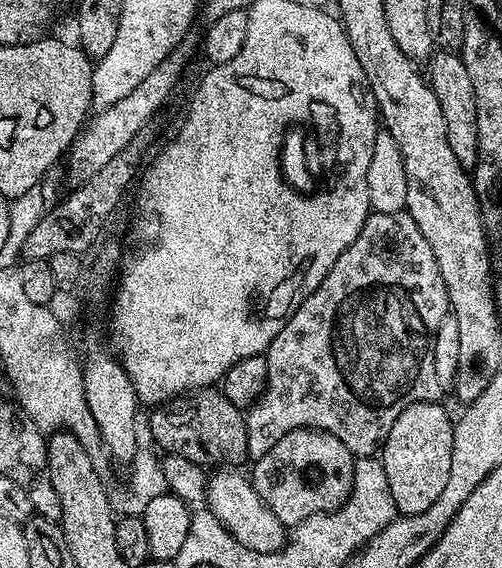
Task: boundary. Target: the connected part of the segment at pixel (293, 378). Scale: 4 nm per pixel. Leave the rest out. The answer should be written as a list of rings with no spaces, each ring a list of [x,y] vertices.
[[[406,211],[391,214],[373,212],[363,222],[363,230],[359,230],[355,242],[351,242],[351,246],[347,246],[347,250],[343,250],[343,254],[335,258],[335,266],[327,270],[320,286],[301,303],[299,310],[295,310],[295,314],[289,316],[289,321],[285,323],[283,330],[279,330],[279,334],[275,334],[275,338],[269,343],[264,353],[267,362],[265,392],[254,402],[252,408],[244,413],[249,456],[254,461],[263,458],[263,454],[267,454],[267,450],[271,450],[271,446],[275,446],[279,438],[300,428],[315,428],[318,432],[326,432],[339,438],[339,442],[343,442],[343,446],[347,446],[347,450],[352,452],[354,457],[374,455],[384,444],[391,426],[395,426],[395,418],[399,418],[399,414],[403,414],[407,406],[437,402],[442,399],[443,391],[438,379],[435,378],[433,365],[433,340],[434,332],[450,312],[449,295],[447,286],[443,282],[443,274],[439,274],[439,262],[435,262],[435,254],[431,254],[431,246],[427,246],[427,238],[419,234],[419,226],[415,226],[415,218],[411,218]]]

